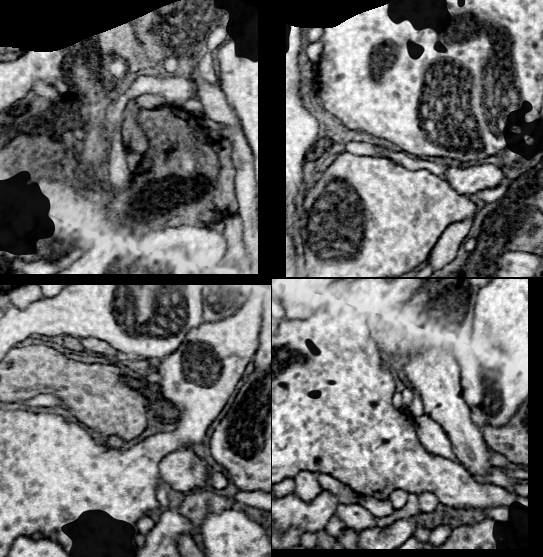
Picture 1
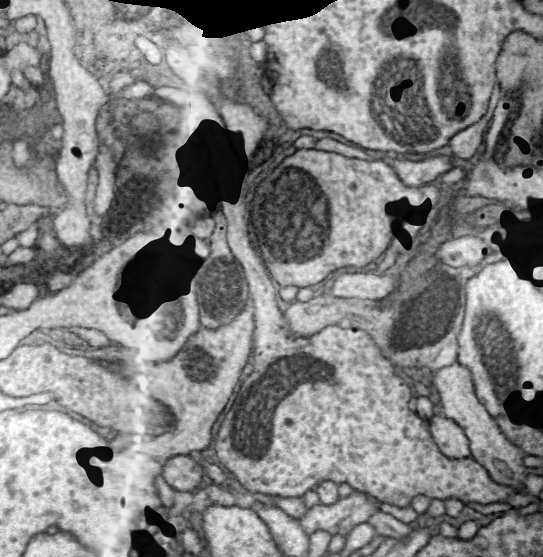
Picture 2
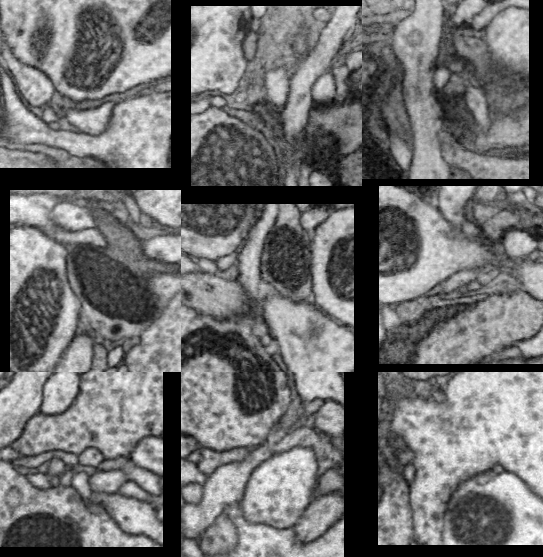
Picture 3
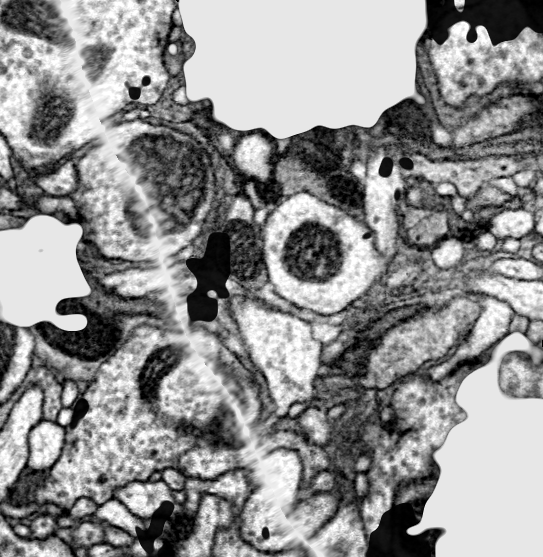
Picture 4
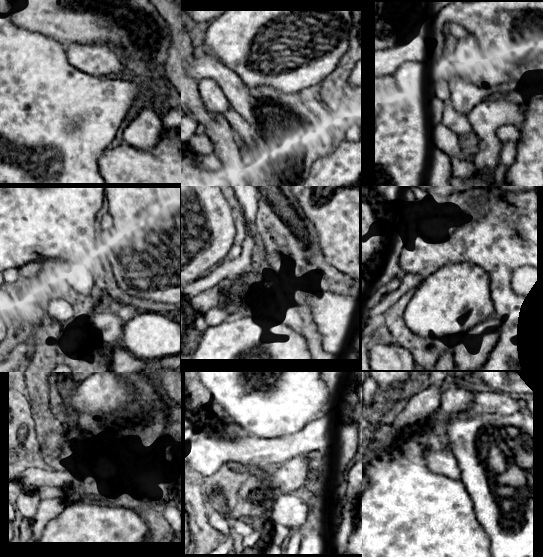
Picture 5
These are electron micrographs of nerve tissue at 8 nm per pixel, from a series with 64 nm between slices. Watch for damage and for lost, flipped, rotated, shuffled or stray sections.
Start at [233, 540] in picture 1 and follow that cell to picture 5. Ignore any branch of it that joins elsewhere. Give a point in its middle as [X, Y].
[450, 302]

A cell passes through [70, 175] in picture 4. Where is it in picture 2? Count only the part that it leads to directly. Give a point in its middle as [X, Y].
[415, 173]

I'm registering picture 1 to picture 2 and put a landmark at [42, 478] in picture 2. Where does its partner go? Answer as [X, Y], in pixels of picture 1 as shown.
[32, 482]

